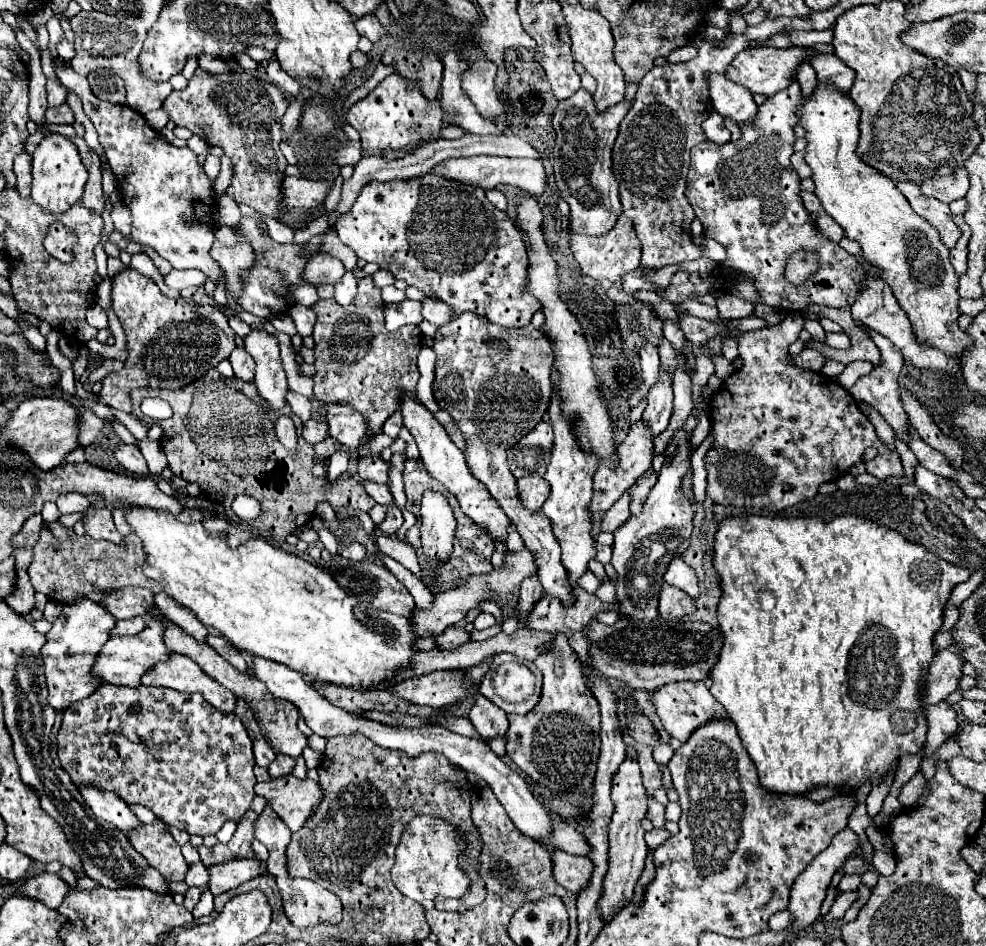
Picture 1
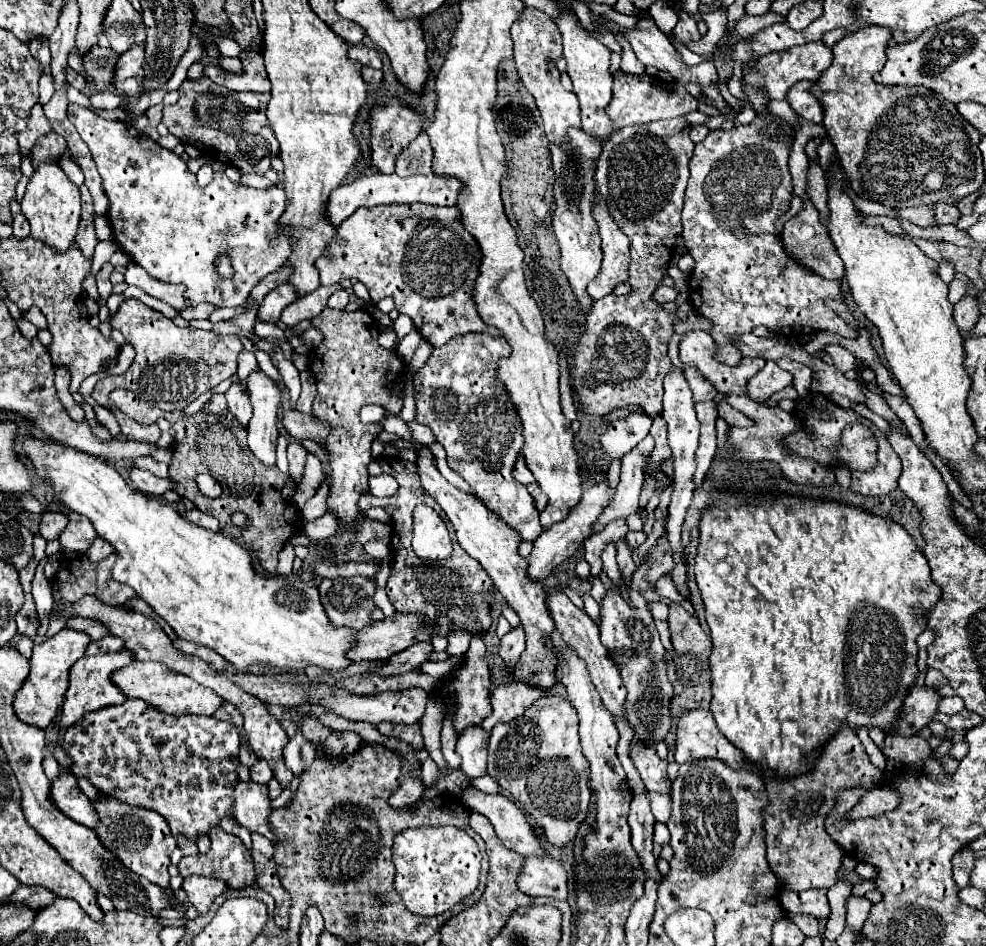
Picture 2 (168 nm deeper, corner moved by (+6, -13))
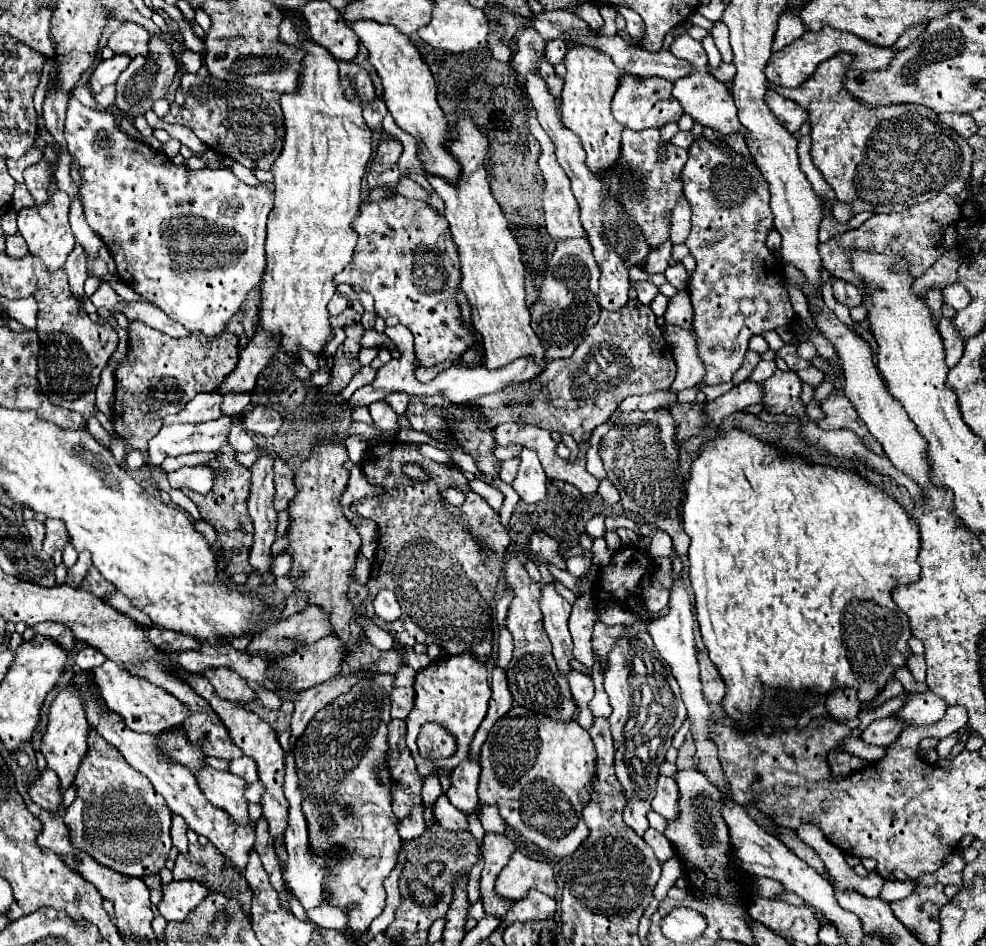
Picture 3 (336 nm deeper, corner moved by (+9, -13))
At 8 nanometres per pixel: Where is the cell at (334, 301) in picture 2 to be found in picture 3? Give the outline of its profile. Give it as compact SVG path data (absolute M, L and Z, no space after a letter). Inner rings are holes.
M336 293L336 295L332 297L332 301L328 303L328 313L330 313L330 315L340 315L346 307L348 307L348 301L346 301L340 293Z

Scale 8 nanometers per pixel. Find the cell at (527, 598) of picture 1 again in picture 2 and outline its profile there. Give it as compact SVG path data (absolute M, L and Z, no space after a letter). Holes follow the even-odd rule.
M513 627L511 633L507 633L503 639L501 639L501 649L499 649L499 655L503 657L503 661L511 667L519 655L523 653L525 649L525 631L519 627Z

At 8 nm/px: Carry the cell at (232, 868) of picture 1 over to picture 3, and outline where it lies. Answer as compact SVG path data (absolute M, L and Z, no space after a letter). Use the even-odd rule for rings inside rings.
M172 881L172 883L168 883L168 885L162 885L162 893L164 893L164 897L162 897L160 905L158 905L158 911L160 911L160 915L162 915L166 921L182 921L182 919L186 919L186 915L188 915L198 903L202 903L202 901L210 895L208 887L206 887L204 883L200 883L200 881Z

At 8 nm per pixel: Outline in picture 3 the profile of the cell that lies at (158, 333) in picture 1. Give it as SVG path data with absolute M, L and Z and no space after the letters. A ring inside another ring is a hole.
M130 321L130 353L116 369L116 401L112 413L116 433L126 445L146 453L148 441L162 427L162 419L184 409L186 401L194 395L206 393L206 389L216 389L236 363L238 337L234 333L222 333L212 339L202 333L194 333L174 339L144 325L142 321ZM140 403L148 405L148 413L140 411Z

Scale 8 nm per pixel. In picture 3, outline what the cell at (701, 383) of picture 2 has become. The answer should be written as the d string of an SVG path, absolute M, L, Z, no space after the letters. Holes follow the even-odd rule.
M700 137L688 149L688 161L682 169L684 195L692 205L692 231L686 239L690 253L696 259L696 271L688 285L688 293L694 307L694 331L698 335L698 353L706 365L706 377L702 385L716 385L730 381L742 365L748 341L752 335L784 327L796 321L796 313L788 301L788 293L782 285L782 263L766 247L768 231L774 227L774 213L770 209L770 191L766 179L754 165L754 161L742 155L724 153L710 141Z

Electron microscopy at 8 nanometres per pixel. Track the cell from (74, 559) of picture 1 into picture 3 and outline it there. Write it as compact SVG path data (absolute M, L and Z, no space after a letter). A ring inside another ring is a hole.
M90 567L90 571L88 571L88 591L94 593L96 597L104 597L104 595L114 591L114 585L110 585L94 567Z

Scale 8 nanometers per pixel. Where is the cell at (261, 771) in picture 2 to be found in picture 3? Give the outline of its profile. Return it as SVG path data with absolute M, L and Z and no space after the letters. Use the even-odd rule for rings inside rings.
M238 757L238 759L232 759L230 765L228 765L228 771L242 777L246 783L254 783L258 781L258 773L256 773L256 765L250 757Z

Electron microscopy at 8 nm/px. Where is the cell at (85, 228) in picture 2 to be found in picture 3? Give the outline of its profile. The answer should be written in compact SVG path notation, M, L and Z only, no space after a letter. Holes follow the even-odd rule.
M80 245L74 247L74 251L70 253L66 265L64 265L64 271L68 275L68 285L70 285L70 291L74 293L74 297L78 299L84 299L84 281L86 281L86 257L84 257L84 249Z

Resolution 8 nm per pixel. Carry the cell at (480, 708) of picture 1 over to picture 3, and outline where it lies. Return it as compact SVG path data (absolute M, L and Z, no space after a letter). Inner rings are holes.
M466 759L462 765L458 765L452 773L452 787L448 789L446 797L448 801L460 809L462 813L472 813L478 807L478 777L480 777L480 767L478 761Z

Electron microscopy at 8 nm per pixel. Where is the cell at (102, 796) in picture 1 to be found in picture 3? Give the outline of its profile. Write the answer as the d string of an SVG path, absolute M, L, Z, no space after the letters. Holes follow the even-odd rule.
M44 769L40 773L40 777L28 787L28 793L32 801L46 811L52 811L62 803L62 795L58 793L58 777L50 769Z

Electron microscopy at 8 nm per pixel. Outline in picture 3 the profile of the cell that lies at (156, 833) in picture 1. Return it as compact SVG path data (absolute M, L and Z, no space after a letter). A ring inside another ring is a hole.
M88 733L88 753L74 777L76 799L64 813L64 823L70 831L74 849L90 853L100 865L118 873L144 877L158 873L164 867L170 841L170 809L154 791L150 781L132 769L122 753L102 741L98 733Z

